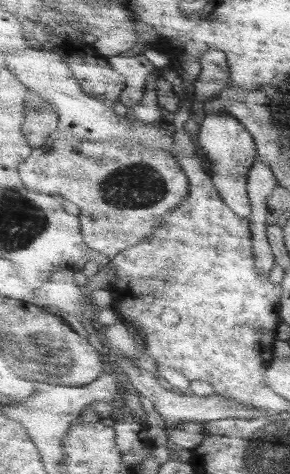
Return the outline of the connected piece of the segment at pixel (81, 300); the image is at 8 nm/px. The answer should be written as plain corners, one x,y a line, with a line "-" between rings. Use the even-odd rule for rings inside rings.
65,269
53,275
47,285
38,291
38,296
47,305
58,307
61,312
69,313
78,319
96,317
97,310
91,298
75,283
75,269

